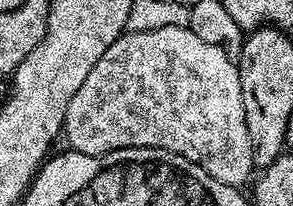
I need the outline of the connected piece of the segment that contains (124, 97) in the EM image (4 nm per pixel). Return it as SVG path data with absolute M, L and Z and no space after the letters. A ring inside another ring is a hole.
M188 26L127 31L120 35L117 41L113 41L113 45L109 45L109 49L105 49L101 61L97 61L97 65L93 65L89 77L85 77L81 89L77 89L77 93L69 101L67 112L63 118L62 130L62 134L65 137L67 135L66 146L72 151L80 151L86 155L104 155L110 151L129 149L130 147L165 149L169 153L177 153L177 157L185 157L185 161L193 161L193 165L205 169L205 173L209 173L209 177L230 187L242 188L243 182L247 178L249 178L248 180L252 178L251 171L256 170L256 165L253 161L253 145L249 141L249 125L245 125L245 105L241 101L239 69L236 60L232 56L230 59L227 55L230 55L228 48L209 45L209 41L201 41L201 37L197 37L197 33L193 33Z

